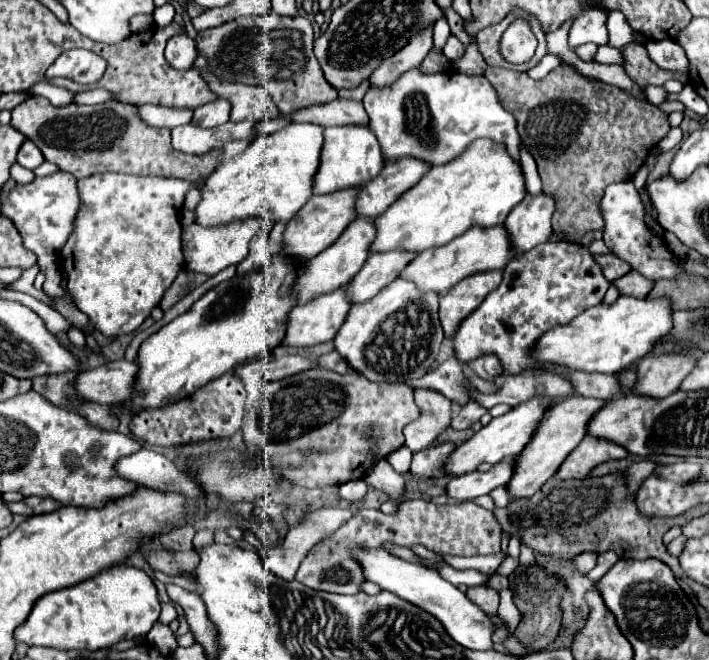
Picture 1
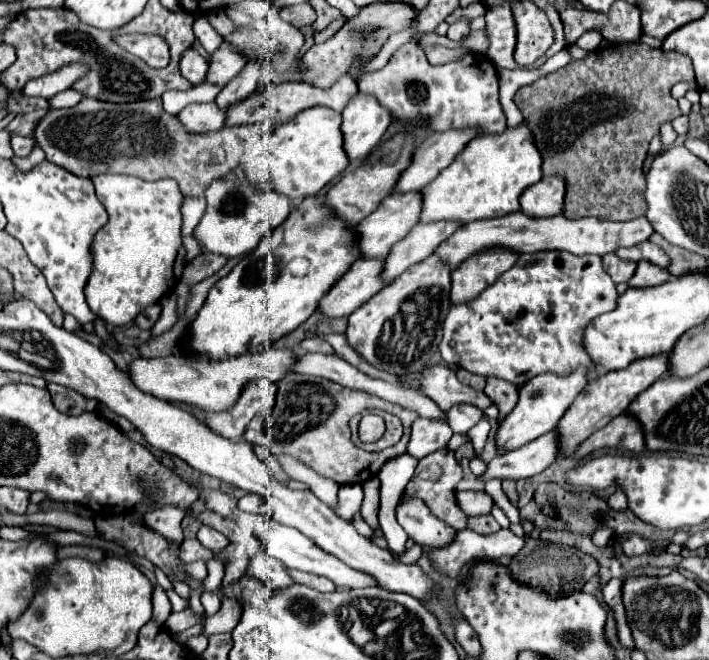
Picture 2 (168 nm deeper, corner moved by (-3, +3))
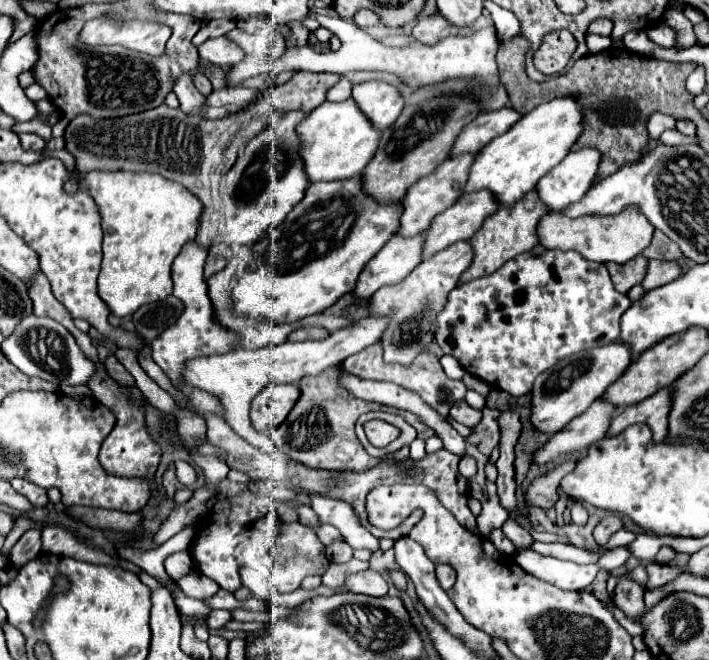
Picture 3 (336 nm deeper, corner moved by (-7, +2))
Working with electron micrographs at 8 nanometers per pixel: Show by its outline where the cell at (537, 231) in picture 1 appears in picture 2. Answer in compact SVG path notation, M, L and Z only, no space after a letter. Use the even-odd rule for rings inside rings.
M543 177L533 187L523 191L519 203L521 211L529 217L555 217L563 211L565 183L561 177Z

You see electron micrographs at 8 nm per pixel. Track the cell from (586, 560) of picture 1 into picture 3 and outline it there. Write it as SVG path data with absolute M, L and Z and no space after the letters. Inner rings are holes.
M609 516L609 518L601 520L599 526L593 530L593 538L595 538L595 542L597 542L599 546L604 546L605 542L609 540L609 536L615 534L617 530L621 530L621 528L623 528L621 520L619 520L617 516Z

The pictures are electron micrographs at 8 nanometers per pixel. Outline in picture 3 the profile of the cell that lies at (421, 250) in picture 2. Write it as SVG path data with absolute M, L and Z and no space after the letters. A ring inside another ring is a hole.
M471 192L471 196L461 196L457 204L447 208L445 212L437 214L427 228L427 238L425 238L425 248L423 248L423 258L431 258L435 252L459 242L459 240L469 240L483 224L483 220L499 210L499 204L491 200L491 192Z

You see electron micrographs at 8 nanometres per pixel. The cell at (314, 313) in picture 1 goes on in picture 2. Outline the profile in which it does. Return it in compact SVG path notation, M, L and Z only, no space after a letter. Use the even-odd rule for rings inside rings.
M357 259L327 295L323 295L317 311L329 319L349 317L383 287L383 281L379 279L381 269L381 259Z

